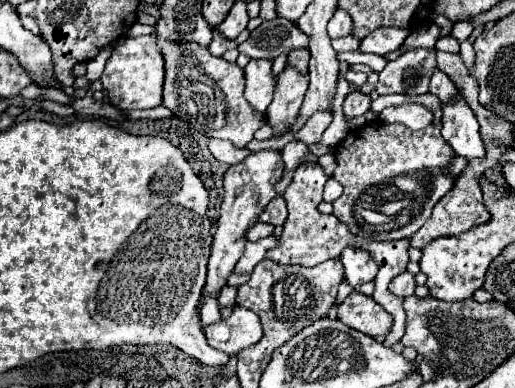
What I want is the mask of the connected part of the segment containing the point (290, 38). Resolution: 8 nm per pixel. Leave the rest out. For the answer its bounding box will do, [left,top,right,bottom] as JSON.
[238,20,308,58]

